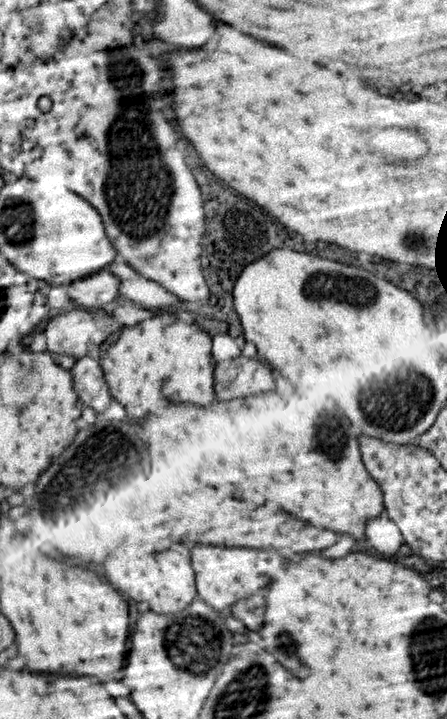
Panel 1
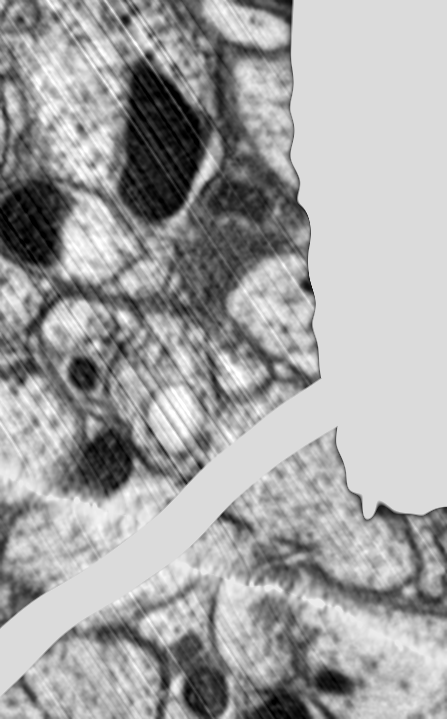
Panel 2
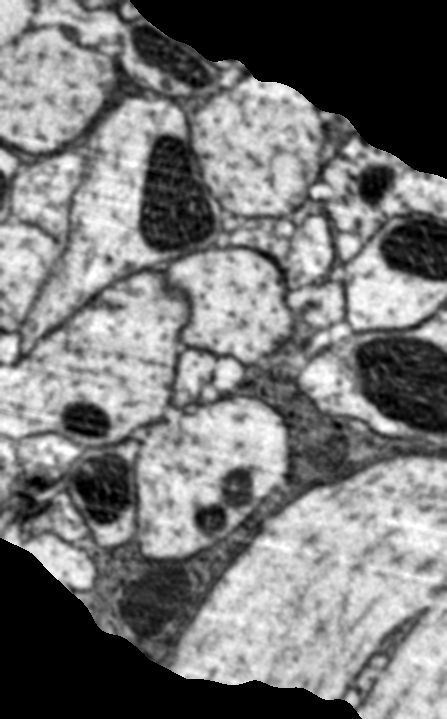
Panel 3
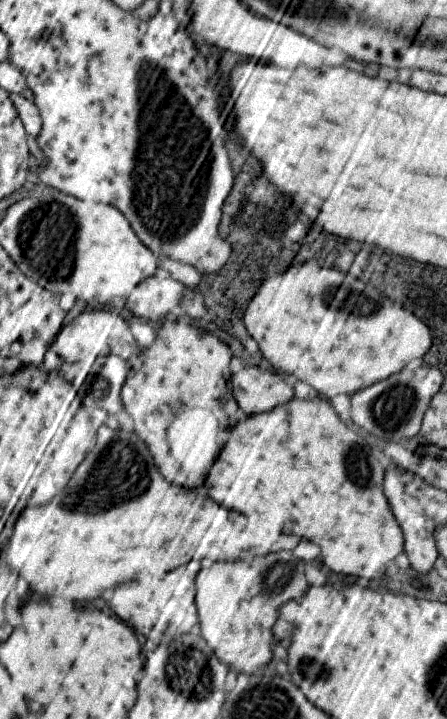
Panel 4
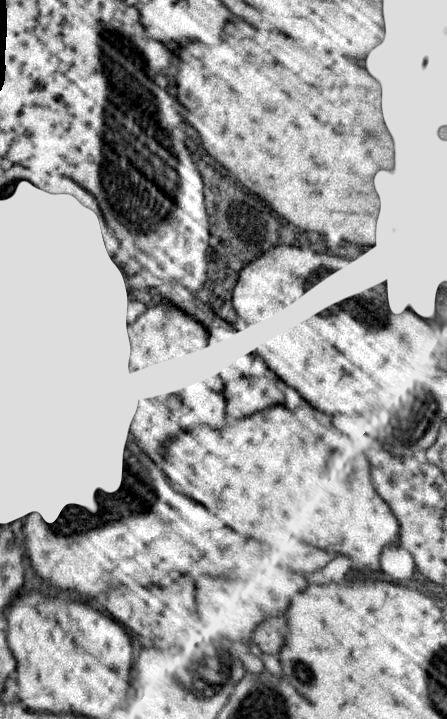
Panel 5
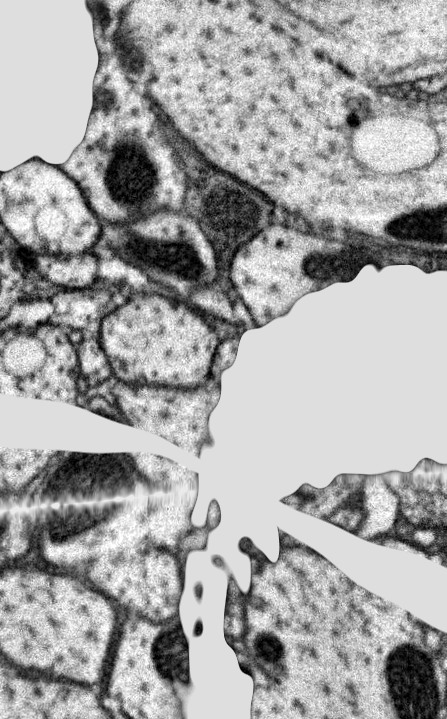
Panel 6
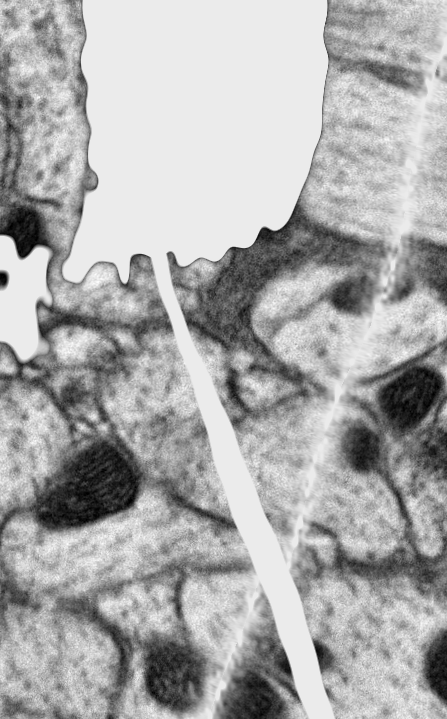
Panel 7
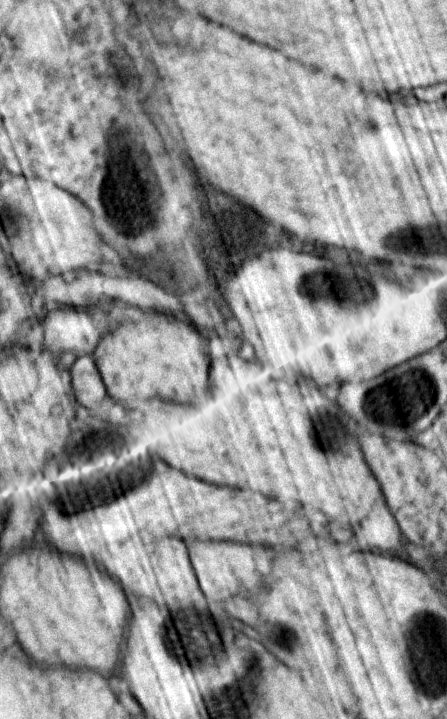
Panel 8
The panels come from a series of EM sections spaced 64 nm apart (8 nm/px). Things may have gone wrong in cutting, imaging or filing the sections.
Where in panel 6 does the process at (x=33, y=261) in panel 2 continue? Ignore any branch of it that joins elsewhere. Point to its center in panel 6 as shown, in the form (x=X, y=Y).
(x=45, y=212)

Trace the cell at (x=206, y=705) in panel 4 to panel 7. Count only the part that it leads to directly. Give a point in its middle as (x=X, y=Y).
(x=160, y=712)

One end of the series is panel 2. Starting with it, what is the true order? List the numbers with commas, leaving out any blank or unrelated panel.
2, 4, 7, 3, 5, 1, 8, 6

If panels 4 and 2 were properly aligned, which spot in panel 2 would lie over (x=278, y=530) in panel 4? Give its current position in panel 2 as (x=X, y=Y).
(x=280, y=536)

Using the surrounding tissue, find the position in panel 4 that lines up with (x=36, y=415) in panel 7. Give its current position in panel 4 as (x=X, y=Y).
(x=56, y=403)

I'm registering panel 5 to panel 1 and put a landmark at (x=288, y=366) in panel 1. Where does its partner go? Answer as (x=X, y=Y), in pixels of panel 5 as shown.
(x=294, y=379)

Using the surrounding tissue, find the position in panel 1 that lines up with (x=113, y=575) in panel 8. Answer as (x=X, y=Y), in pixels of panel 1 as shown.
(x=111, y=576)

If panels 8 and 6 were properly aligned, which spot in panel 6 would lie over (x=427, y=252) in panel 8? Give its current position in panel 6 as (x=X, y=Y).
(x=432, y=240)

